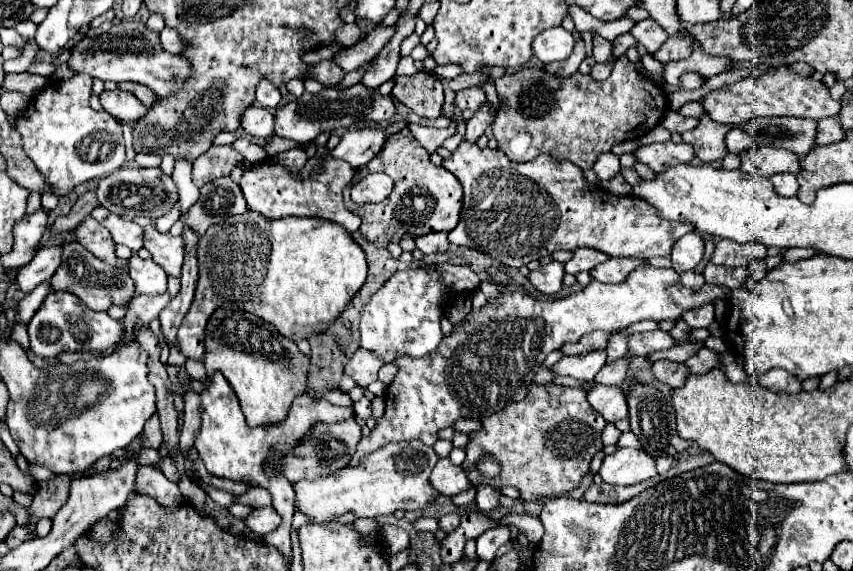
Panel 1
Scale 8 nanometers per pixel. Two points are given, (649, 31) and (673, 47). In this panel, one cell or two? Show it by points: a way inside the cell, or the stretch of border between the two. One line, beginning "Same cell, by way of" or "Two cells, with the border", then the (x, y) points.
Two cells, with the border (654, 55), (660, 49), (660, 46), (664, 45), (664, 42), (666, 42), (669, 36)

